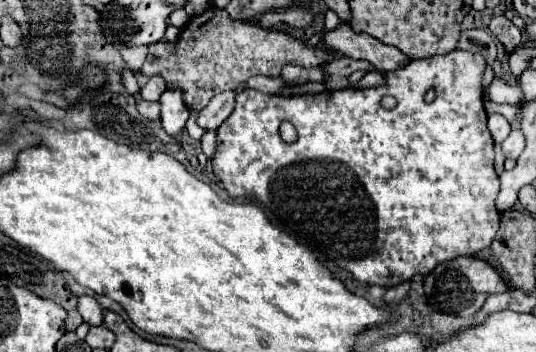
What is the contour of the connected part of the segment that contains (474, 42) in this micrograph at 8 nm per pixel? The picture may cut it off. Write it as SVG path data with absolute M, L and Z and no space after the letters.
M467 30L467 32L461 32L461 38L459 38L459 44L457 44L459 50L471 50L471 52L481 52L487 60L487 70L485 70L485 76L483 76L483 88L491 84L493 80L493 70L491 70L491 64L495 62L497 58L497 46L493 42L493 38L485 32L485 30Z

